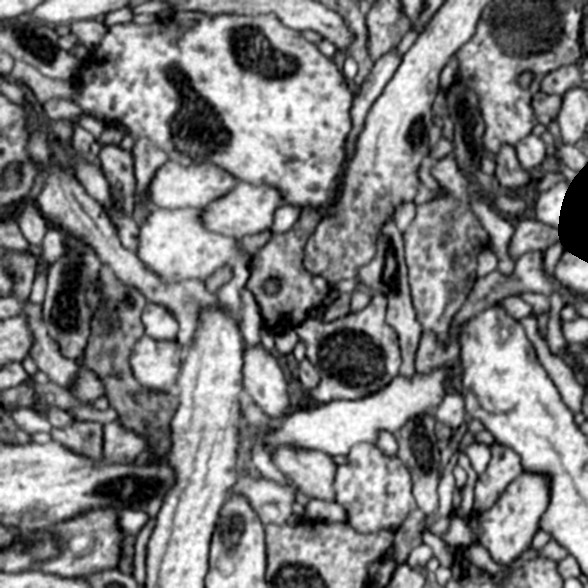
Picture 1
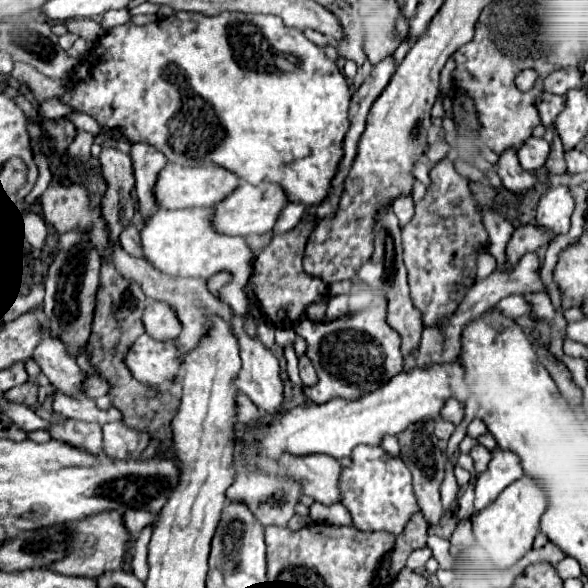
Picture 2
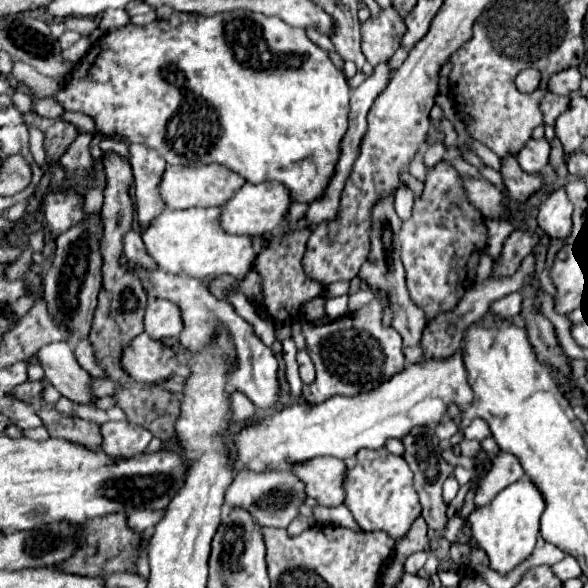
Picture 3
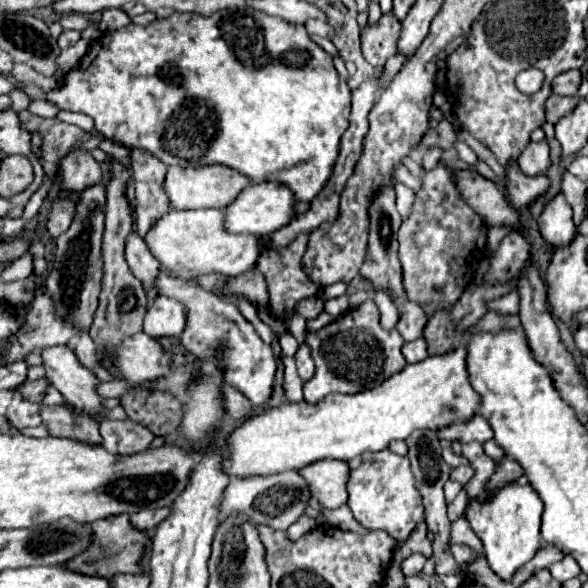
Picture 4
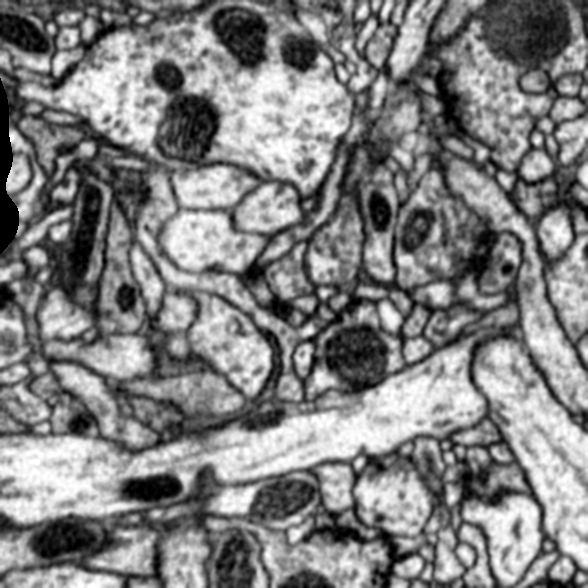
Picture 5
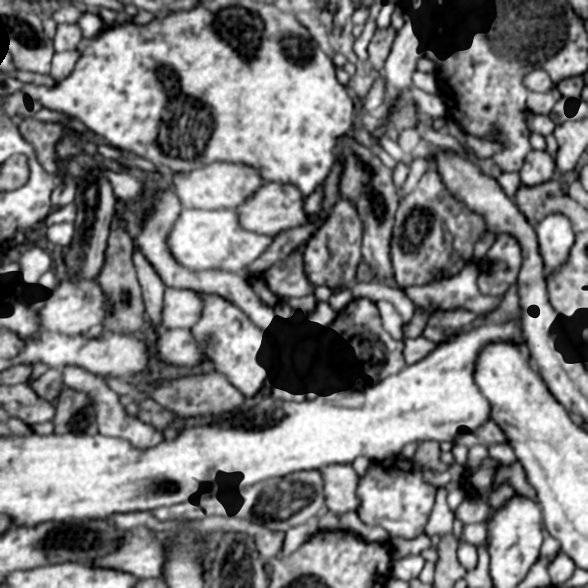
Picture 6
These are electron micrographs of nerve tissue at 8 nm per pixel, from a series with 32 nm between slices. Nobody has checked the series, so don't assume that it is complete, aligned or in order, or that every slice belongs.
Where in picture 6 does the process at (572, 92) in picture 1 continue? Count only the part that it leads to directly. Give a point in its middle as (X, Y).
(574, 138)

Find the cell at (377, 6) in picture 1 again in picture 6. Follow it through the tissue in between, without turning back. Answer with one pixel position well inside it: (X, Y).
(379, 49)

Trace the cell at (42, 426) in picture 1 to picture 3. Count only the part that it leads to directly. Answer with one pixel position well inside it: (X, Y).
(23, 415)

